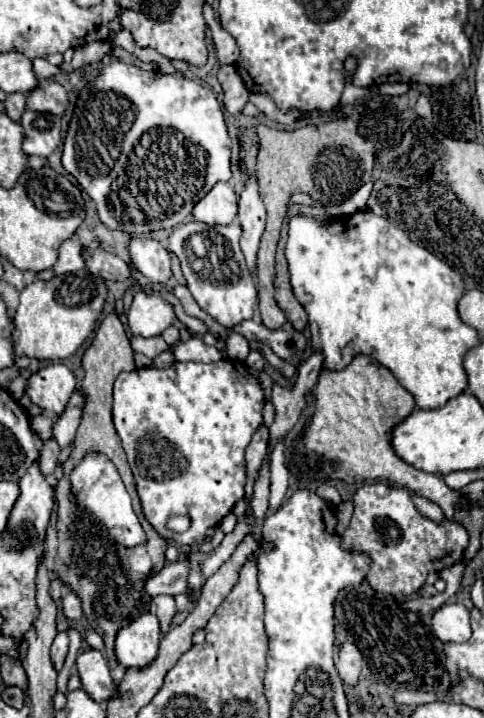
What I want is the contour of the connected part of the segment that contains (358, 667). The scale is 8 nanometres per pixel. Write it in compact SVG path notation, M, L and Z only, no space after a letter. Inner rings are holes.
M344 642L340 646L340 658L336 662L336 670L344 684L356 686L358 676L362 672L362 654L358 652L358 648L352 642Z

